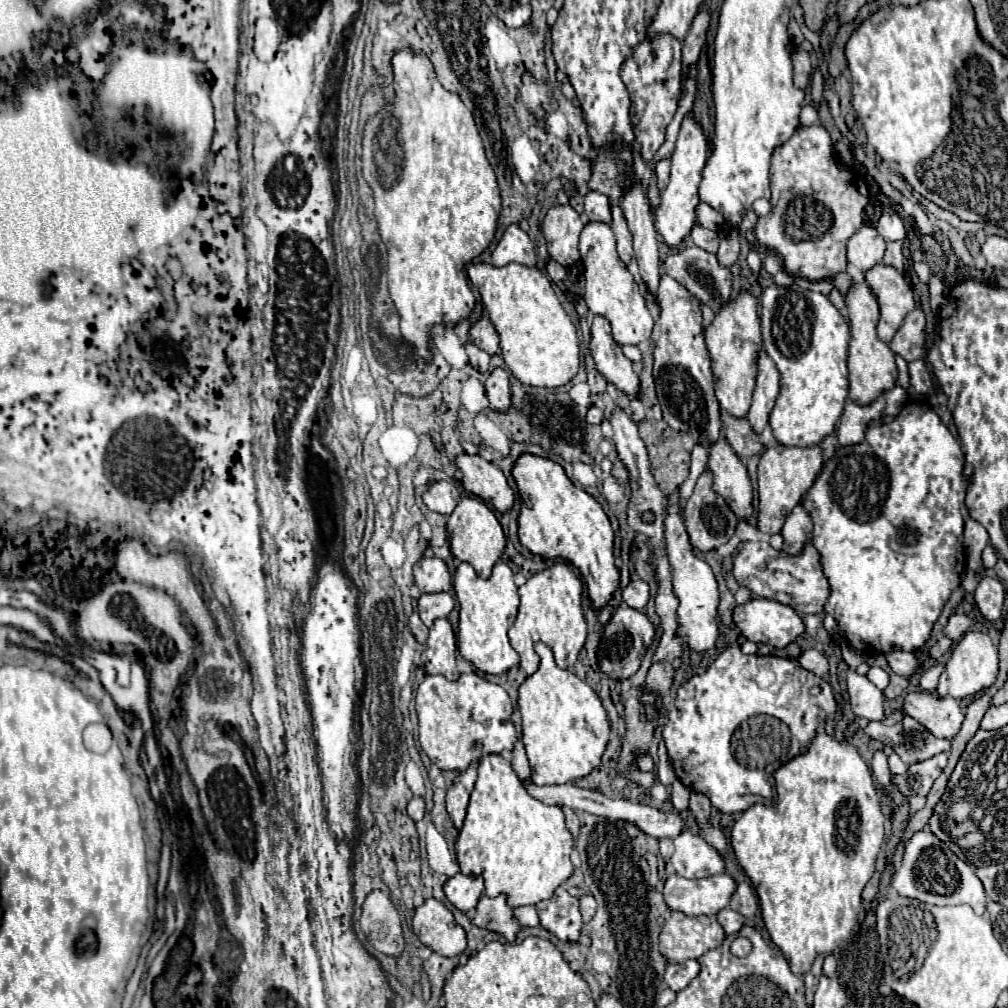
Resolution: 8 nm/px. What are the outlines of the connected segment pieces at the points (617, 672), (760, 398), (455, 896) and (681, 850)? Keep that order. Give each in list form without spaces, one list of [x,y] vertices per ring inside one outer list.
[[[622,604],[614,612],[614,616],[610,618],[610,622],[608,622],[606,630],[604,630],[600,650],[598,650],[600,668],[612,678],[618,678],[618,680],[630,678],[640,668],[640,662],[642,662],[648,646],[652,644],[654,634],[656,634],[656,628],[654,628],[654,624],[648,620],[648,616],[644,612]]]
[[[762,352],[760,360],[758,360],[758,378],[756,378],[754,400],[752,400],[750,412],[746,416],[750,422],[750,428],[756,434],[760,434],[768,424],[770,412],[774,408],[774,402],[776,402],[778,390],[780,390],[778,380],[780,380],[780,376],[778,376],[778,370],[774,368],[774,362],[766,356],[766,352]]]
[[[456,874],[444,884],[444,892],[460,912],[470,912],[476,908],[480,896],[484,894],[484,882],[482,876]]]
[[[684,830],[674,838],[674,854],[670,862],[684,878],[706,878],[724,872],[724,860],[718,850],[690,830]]]

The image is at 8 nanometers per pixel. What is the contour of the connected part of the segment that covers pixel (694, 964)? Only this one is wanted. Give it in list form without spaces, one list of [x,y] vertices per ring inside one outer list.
[[[686,960],[686,962],[678,962],[678,964],[668,964],[666,968],[666,984],[672,988],[672,990],[682,990],[686,988],[700,972],[700,964],[698,960]]]

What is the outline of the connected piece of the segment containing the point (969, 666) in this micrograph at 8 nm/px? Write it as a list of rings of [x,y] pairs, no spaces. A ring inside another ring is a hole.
[[[966,632],[944,666],[944,672],[936,686],[936,696],[938,698],[950,696],[954,700],[974,696],[976,692],[986,690],[994,682],[996,672],[998,672],[998,650],[992,644],[990,636],[984,632]]]

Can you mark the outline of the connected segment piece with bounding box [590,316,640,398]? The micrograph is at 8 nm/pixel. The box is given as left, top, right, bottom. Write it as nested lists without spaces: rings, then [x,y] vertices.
[[[594,316],[590,350],[598,372],[610,384],[614,384],[628,398],[640,396],[640,378],[634,372],[634,364],[622,354],[622,348],[612,338],[608,320],[602,316]]]

